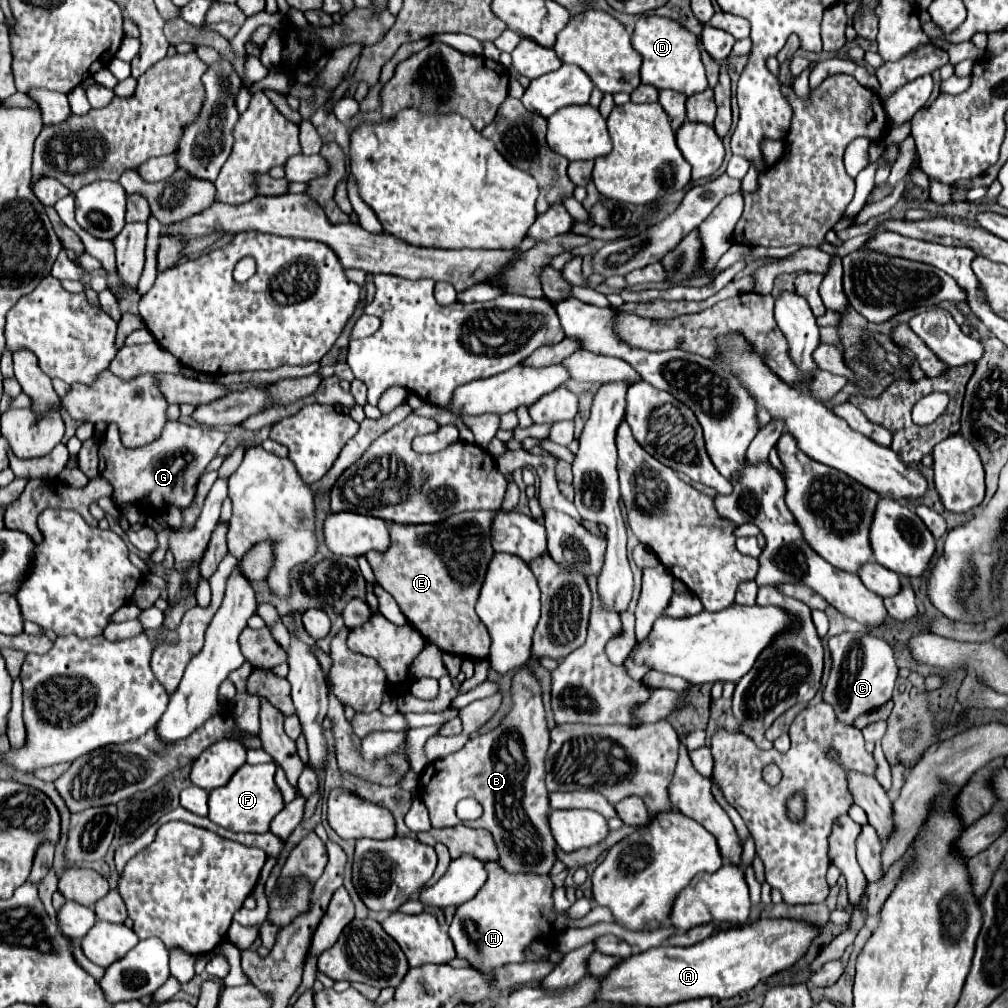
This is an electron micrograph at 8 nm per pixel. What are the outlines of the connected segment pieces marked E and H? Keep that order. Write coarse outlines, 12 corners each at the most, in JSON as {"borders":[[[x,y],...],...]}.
{"borders":[[[494,511],[390,525],[366,555],[426,641],[490,657]],[[550,877],[488,881],[460,905],[448,935],[456,957],[492,973],[524,963],[534,941],[614,923],[594,905],[578,921],[554,911]]]}

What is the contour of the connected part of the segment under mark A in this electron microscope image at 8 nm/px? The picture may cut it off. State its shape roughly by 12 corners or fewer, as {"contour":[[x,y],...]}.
{"contour":[[760,917],[614,967],[598,999],[728,999],[792,967],[820,925]]}

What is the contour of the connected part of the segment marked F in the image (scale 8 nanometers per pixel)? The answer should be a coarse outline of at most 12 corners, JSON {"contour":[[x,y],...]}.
{"contour":[[274,763],[244,765],[208,797],[208,819],[266,833],[280,813]]}

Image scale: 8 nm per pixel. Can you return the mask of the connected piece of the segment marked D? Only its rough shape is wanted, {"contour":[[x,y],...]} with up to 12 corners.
{"contour":[[640,17],[640,79],[688,97],[708,87],[698,37],[668,17]]}

